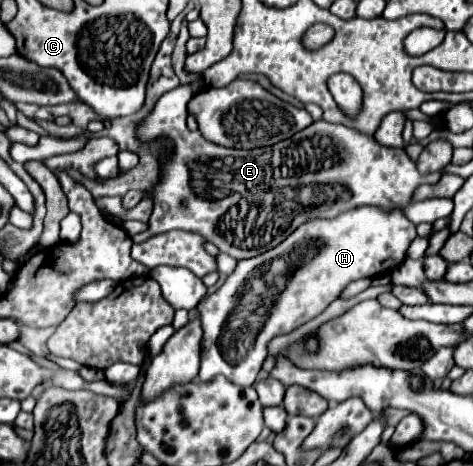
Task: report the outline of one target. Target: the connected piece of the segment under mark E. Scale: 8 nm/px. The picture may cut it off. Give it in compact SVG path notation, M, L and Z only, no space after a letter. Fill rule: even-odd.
M190 85L168 91L138 123L138 141L152 142L163 134L173 140L174 150L161 158L161 176L150 195L156 203L148 223L150 229L131 237L134 243L180 229L202 235L208 243L214 243L220 253L232 255L234 259L248 259L276 247L308 219L332 219L358 205L404 207L406 217L414 225L434 223L452 213L452 199L412 203L414 189L422 183L436 183L436 179L442 177L440 173L422 175L412 159L398 155L394 147L382 147L370 135L320 119L290 139L266 149L226 149L206 141L200 131L188 131L186 103L192 95ZM324 151L338 153L338 159L334 159L328 169L320 169L320 153ZM372 165L386 165L388 169L378 183L372 179Z

